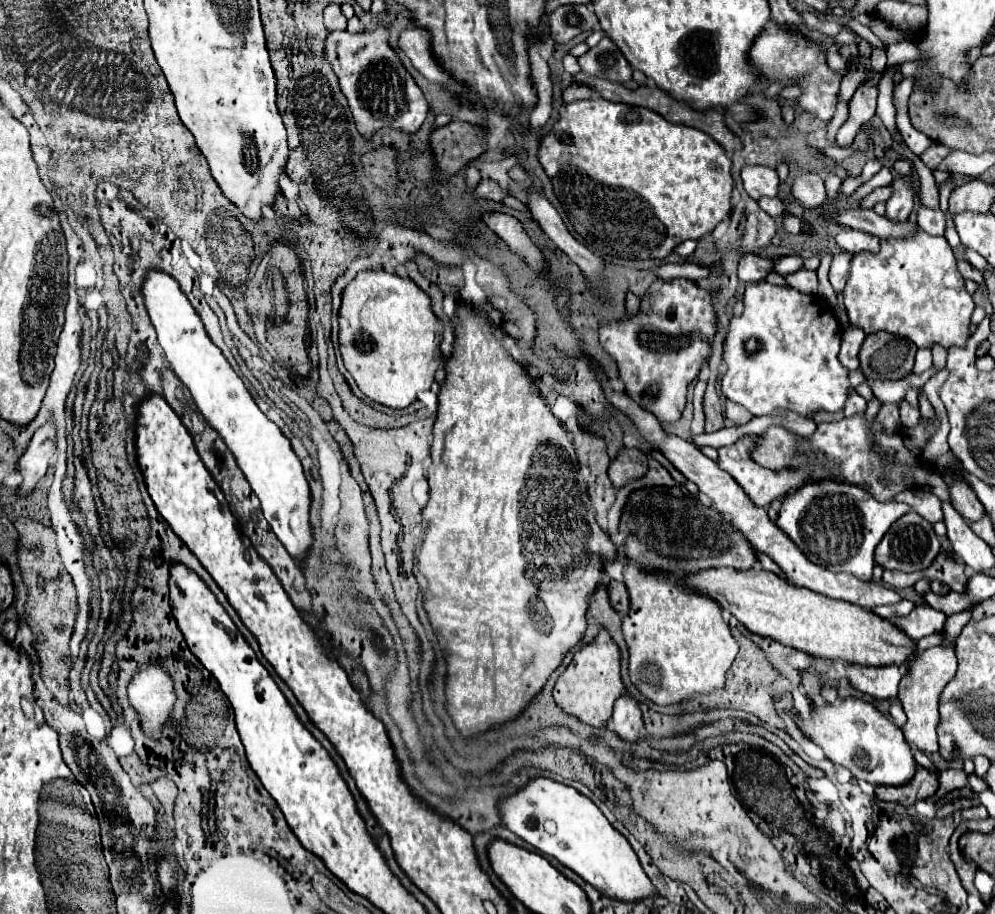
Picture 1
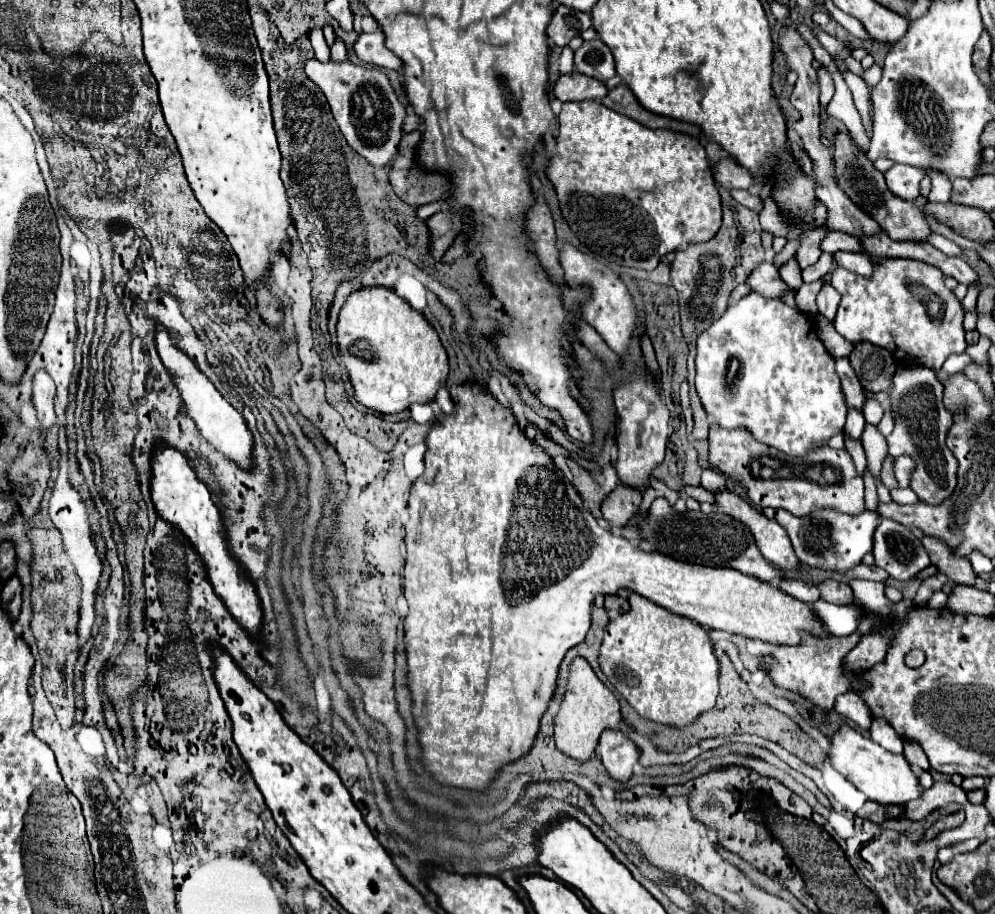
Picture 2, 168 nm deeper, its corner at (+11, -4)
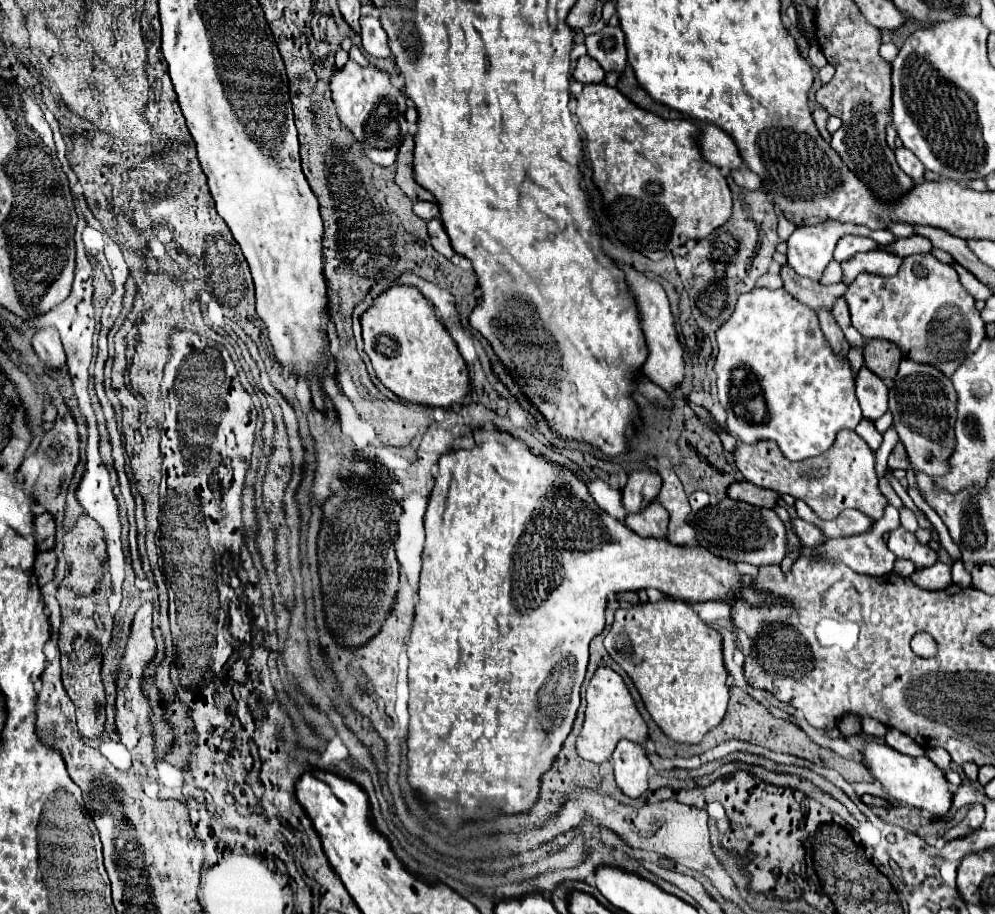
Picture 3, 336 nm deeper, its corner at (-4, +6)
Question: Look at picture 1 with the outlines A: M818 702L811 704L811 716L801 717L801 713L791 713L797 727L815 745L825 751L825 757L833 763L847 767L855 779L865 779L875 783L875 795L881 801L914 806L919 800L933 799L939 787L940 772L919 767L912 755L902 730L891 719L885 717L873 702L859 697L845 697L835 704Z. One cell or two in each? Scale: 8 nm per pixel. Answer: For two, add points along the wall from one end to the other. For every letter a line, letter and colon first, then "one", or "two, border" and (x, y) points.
A: two, border (918, 766), (910, 779), (902, 784), (879, 785)

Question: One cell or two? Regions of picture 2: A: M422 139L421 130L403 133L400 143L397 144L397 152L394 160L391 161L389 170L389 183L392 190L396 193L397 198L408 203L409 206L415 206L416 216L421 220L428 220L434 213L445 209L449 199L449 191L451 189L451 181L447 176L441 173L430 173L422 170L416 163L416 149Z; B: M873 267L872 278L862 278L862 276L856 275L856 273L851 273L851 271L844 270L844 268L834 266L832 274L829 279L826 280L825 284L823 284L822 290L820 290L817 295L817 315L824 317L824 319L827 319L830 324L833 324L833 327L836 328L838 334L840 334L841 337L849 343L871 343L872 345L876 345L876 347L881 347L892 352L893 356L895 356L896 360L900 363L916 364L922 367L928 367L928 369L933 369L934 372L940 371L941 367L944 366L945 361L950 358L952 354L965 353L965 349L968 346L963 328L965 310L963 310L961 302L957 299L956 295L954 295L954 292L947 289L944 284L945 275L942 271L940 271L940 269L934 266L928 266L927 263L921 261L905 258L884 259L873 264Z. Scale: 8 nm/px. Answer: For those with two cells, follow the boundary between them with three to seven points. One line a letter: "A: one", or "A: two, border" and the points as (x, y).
A: two, border (445, 200), (435, 200), (416, 208)
B: two, border (828, 280), (840, 296), (833, 323)

